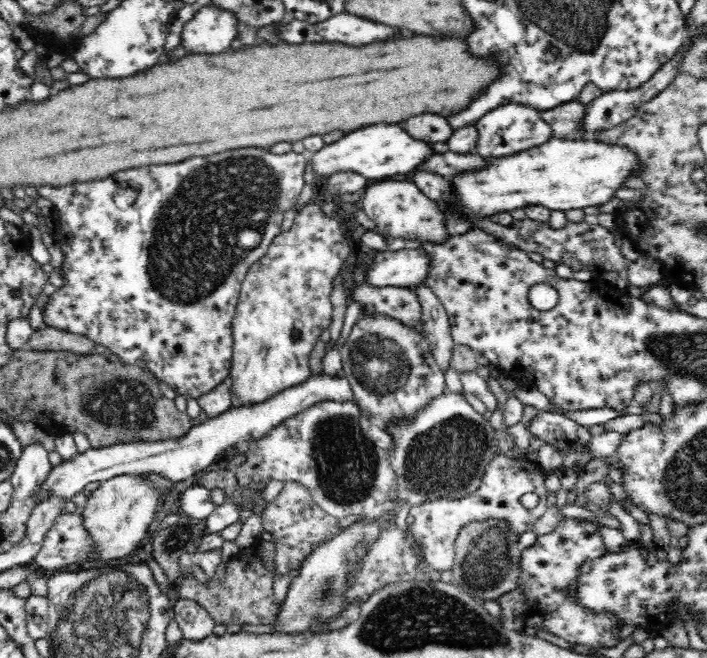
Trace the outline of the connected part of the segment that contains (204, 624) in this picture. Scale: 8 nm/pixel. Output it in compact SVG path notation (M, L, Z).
M180 598L173 606L173 613L183 632L183 638L202 640L213 634L215 622L209 612L197 602Z

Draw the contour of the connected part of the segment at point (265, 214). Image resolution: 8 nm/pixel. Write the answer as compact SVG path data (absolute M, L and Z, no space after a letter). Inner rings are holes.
M238 148L238 150L226 150L222 154L212 154L208 158L188 158L178 164L162 164L162 166L142 166L130 170L120 170L104 178L104 180L88 180L78 182L72 186L62 188L50 188L42 186L38 188L44 198L53 202L54 228L53 238L62 244L60 248L64 253L62 270L64 271L64 284L48 300L48 306L43 310L43 321L48 327L67 330L74 334L83 334L92 342L104 345L106 349L116 354L122 363L143 367L160 381L162 385L168 384L178 395L197 399L202 394L214 390L231 372L233 336L232 321L235 316L241 284L250 266L253 266L260 258L263 258L274 238L281 234L282 218L286 210L290 210L296 204L296 198L304 186L304 168L306 162L302 153L294 151L286 154L270 154L269 150L262 148ZM238 234L248 234L248 246L244 248L232 248L238 242Z

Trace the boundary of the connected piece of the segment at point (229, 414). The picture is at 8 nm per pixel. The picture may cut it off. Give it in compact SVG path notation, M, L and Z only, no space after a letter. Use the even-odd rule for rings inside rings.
M312 374L307 381L285 388L267 398L264 402L239 407L230 407L216 417L208 417L204 422L188 429L186 434L178 438L163 441L138 441L116 443L112 446L87 449L76 453L74 458L53 466L48 472L44 484L34 492L37 504L52 495L60 495L66 500L82 491L86 484L110 480L121 474L145 474L155 472L170 480L186 483L194 474L200 474L207 467L219 464L219 459L235 444L244 447L247 442L264 438L274 426L284 422L286 418L302 412L308 406L322 401L353 402L354 391L346 377L329 376L328 374Z

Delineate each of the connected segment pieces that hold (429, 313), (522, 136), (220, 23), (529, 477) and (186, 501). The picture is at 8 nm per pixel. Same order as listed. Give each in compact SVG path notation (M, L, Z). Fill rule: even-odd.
M422 284L407 286L420 301L421 323L418 330L428 339L432 354L443 373L452 368L452 351L455 345L450 332L448 313L442 302Z
M509 102L497 106L475 122L479 138L475 152L481 157L503 157L540 146L553 137L552 127L540 117L539 110L524 103Z
M209 4L185 23L181 44L187 54L218 54L229 48L242 27L232 11Z
M498 452L486 472L482 476L478 490L464 498L436 498L429 502L410 508L407 524L415 542L424 549L424 560L431 570L450 570L453 567L455 555L455 540L462 526L476 520L507 520L507 525L516 534L524 534L532 530L532 526L544 516L548 510L547 491L544 485L545 472L532 460L520 460ZM526 492L534 492L538 496L538 504L534 508L524 508L520 498Z
M195 482L190 486L182 487L178 504L180 504L180 511L201 522L216 510L216 505L212 503L210 489Z

